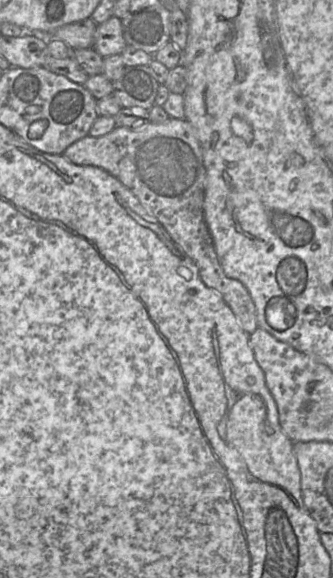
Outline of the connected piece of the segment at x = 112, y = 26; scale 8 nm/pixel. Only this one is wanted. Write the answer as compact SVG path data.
M112 16L97 25L92 48L103 58L121 54L126 46L121 19Z

